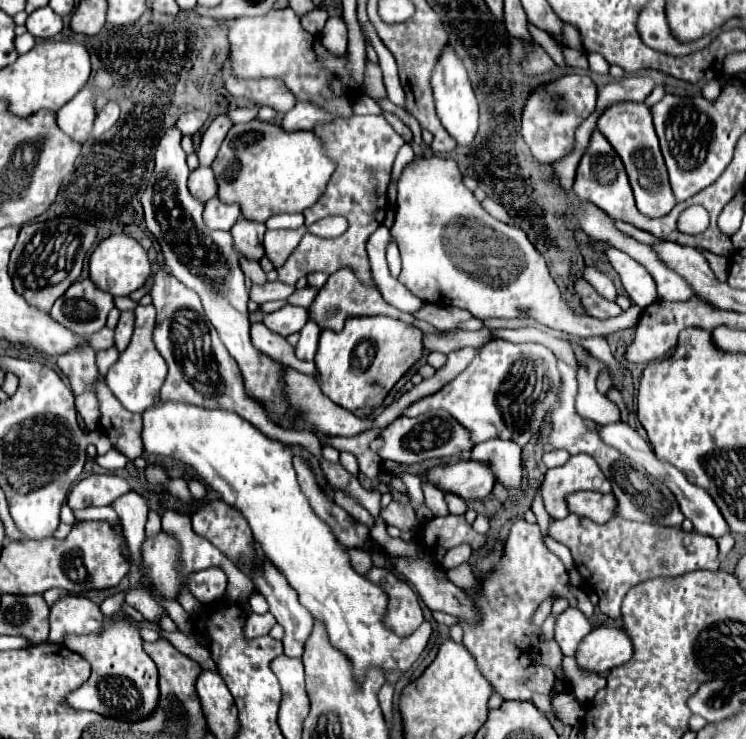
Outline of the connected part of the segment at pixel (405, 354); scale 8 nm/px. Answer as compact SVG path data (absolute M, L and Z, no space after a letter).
M355 316L347 318L345 328L337 334L323 330L315 354L319 386L335 404L367 418L379 408L393 384L421 358L421 332L389 316Z

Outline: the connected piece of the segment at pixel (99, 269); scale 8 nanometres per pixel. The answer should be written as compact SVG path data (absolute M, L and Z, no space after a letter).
M115 234L99 242L95 252L89 258L89 278L99 290L105 290L113 296L129 296L131 292L139 290L151 274L151 264L147 258L145 248L125 234Z

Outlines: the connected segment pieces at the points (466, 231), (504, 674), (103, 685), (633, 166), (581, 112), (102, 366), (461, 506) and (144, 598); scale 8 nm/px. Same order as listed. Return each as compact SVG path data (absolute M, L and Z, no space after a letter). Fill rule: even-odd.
M439 156L415 158L403 168L399 178L399 196L397 196L395 224L391 228L391 236L395 238L403 260L403 270L399 274L399 282L403 286L407 286L423 302L439 306L457 306L469 310L479 320L517 318L519 316L517 308L527 308L529 316L533 316L543 326L563 330L573 336L589 338L589 336L609 336L613 332L633 328L641 314L641 308L635 304L623 314L607 320L575 314L563 300L555 280L547 270L545 258L531 244L527 234L517 226L503 224L493 216L489 216L485 208L477 202L473 192L463 184L463 174L459 172L457 162L451 158L439 158Z
M517 520L511 526L505 556L499 568L483 580L483 596L471 594L483 612L481 624L467 626L461 620L465 630L465 648L471 652L481 674L491 682L493 690L501 694L503 700L531 700L535 692L555 696L567 688L567 680L561 672L563 654L559 646L555 642L545 642L541 628L531 624L533 612L551 594L567 596L569 604L581 608L587 618L593 614L589 596L583 590L579 594L579 588L569 586L563 562L545 546L539 526ZM537 646L541 646L541 650L537 650Z
M107 620L103 634L95 636L67 636L67 646L89 660L91 678L73 694L67 696L67 704L77 710L97 712L101 716L119 718L125 722L137 722L151 716L159 702L159 682L157 666L143 652L143 640L139 628L127 626L125 622Z
M637 102L615 104L603 112L603 116L597 122L597 130L607 138L607 142L623 160L631 188L635 192L637 208L651 218L655 218L657 212L669 212L675 206L675 196L669 184L665 160L659 150L659 140L651 122L651 110L645 104Z
M567 74L539 90L535 90L523 108L521 118L521 134L531 148L533 156L541 162L553 164L559 158L563 158L567 152L571 152L575 128L595 110L597 100L597 88L589 76L579 74Z
M109 348L109 350L101 350L97 354L97 368L99 368L99 378L103 380L107 376L107 370L117 362L119 358L119 352L115 348Z
M445 494L445 502L449 506L449 512L453 512L453 514L465 514L467 512L467 502L455 494Z
M131 588L131 592L127 594L125 602L127 602L129 606L133 606L135 610L139 610L149 622L159 622L159 616L165 614L165 610L163 610L149 594L145 594L145 592L139 590L139 588Z

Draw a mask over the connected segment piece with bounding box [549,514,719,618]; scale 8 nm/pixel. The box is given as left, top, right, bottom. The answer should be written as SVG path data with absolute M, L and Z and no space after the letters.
M569 514L567 518L549 524L549 536L571 550L579 574L599 596L599 610L609 618L621 616L625 594L631 586L643 580L719 568L717 540L697 532L683 532L681 528L665 528L623 518L595 524L587 518L579 518L577 514Z

